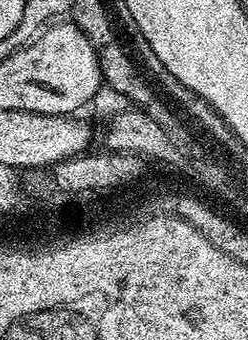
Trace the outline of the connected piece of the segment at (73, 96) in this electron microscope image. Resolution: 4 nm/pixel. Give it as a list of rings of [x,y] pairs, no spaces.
[[[60,20],[47,30],[48,33],[40,32],[37,37],[39,49],[43,49],[43,77],[39,77],[39,81],[51,85],[55,97],[51,97],[51,105],[43,105],[43,113],[67,113],[71,107],[85,104],[98,91],[99,85],[104,84],[103,72],[99,70],[99,54],[90,39],[70,20]]]

